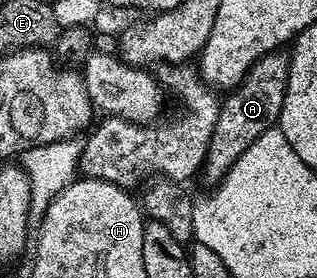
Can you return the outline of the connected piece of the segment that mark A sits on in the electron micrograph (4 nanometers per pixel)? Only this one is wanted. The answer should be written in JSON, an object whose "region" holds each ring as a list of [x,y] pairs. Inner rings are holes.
{"region":[[[284,50],[268,52],[242,78],[240,85],[231,89],[221,99],[218,122],[214,122],[214,134],[210,138],[210,146],[206,150],[206,158],[202,176],[211,182],[224,179],[234,162],[246,154],[248,147],[266,130],[277,127],[282,114],[282,102],[286,98],[286,82],[288,81],[288,57]]]}

